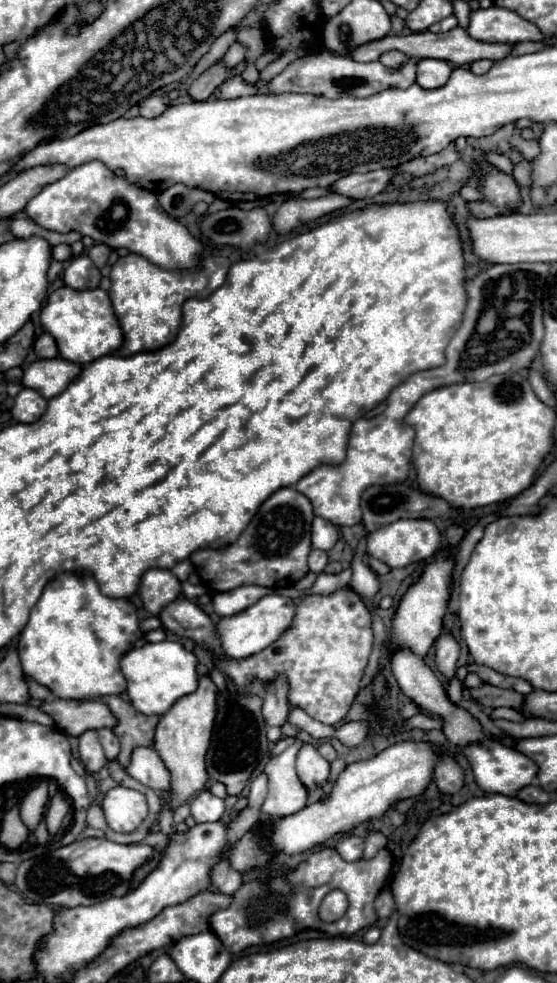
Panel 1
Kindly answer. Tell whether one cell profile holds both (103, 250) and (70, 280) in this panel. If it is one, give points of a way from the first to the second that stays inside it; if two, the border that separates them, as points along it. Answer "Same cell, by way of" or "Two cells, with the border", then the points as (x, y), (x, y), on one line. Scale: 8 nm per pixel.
Two cells, with the border (86, 252), (86, 254), (89, 256), (89, 259), (91, 259), (91, 261), (95, 264), (95, 267), (97, 267), (97, 269), (100, 269)

